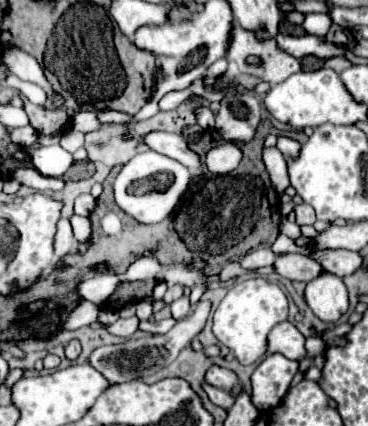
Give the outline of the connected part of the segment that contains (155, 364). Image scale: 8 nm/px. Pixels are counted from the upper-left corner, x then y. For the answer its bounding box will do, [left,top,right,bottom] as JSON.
[89,300,211,384]

